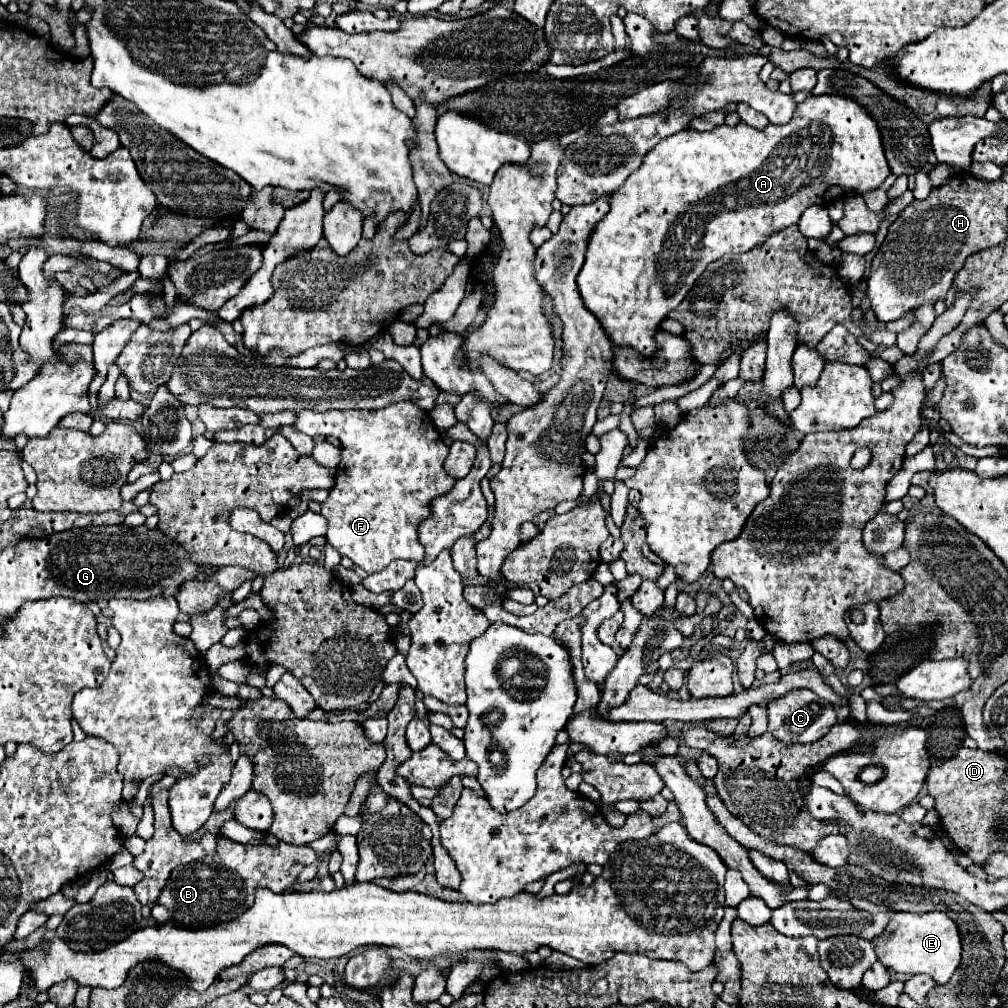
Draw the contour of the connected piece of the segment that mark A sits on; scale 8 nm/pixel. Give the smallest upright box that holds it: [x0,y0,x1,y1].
[577,95,889,357]

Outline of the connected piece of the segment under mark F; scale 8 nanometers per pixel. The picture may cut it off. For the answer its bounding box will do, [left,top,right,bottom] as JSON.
[297,403,457,573]

